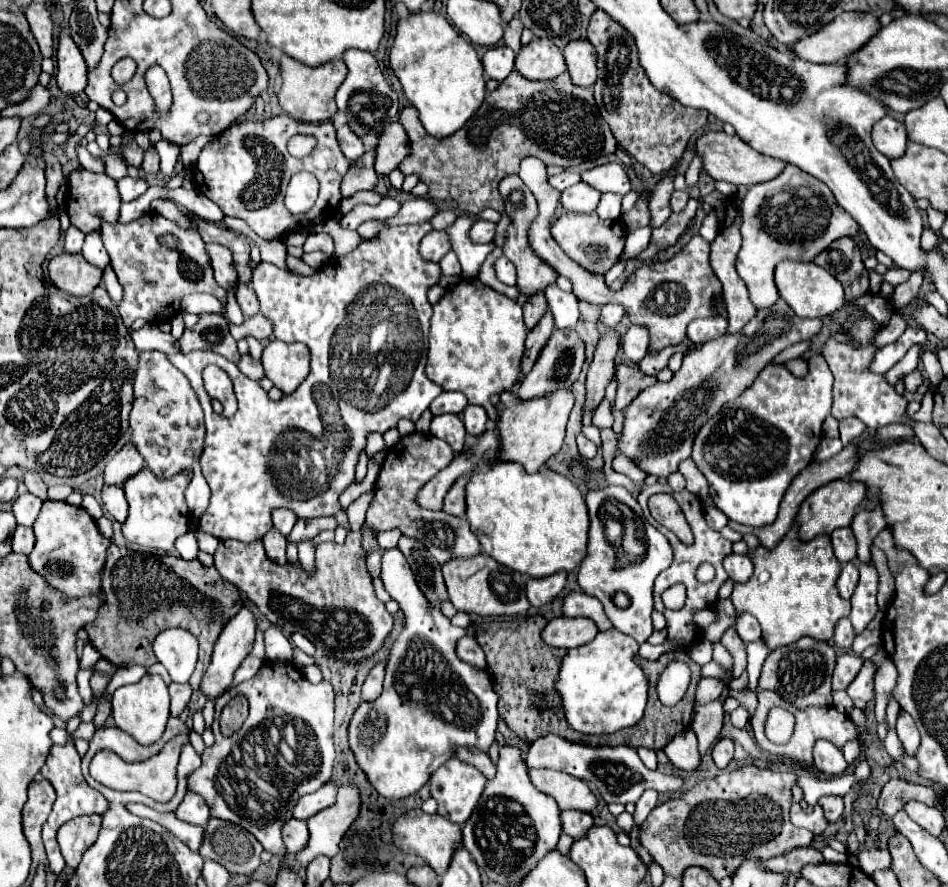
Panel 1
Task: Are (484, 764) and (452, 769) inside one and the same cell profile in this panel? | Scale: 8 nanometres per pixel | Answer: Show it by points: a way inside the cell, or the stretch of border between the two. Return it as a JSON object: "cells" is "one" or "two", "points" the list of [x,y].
{"cells":"two","points":[[455,756],[459,757],[462,761],[468,762],[470,765],[474,765],[476,769],[479,769],[487,777],[487,780]]}

